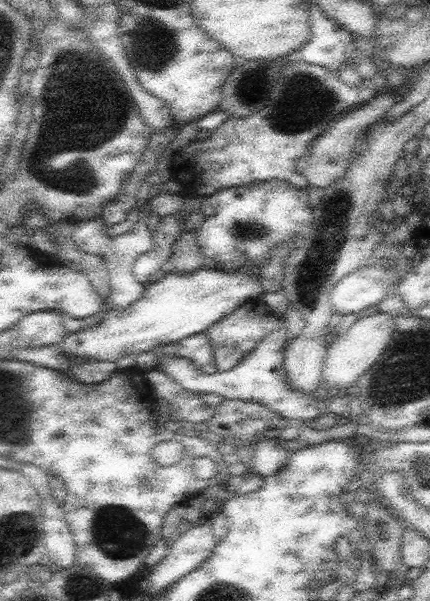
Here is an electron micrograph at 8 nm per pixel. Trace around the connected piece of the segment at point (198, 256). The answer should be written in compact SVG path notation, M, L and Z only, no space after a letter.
M186 230L176 238L170 258L175 270L183 274L195 272L205 265L202 261L205 257L201 252L197 234L193 230Z

